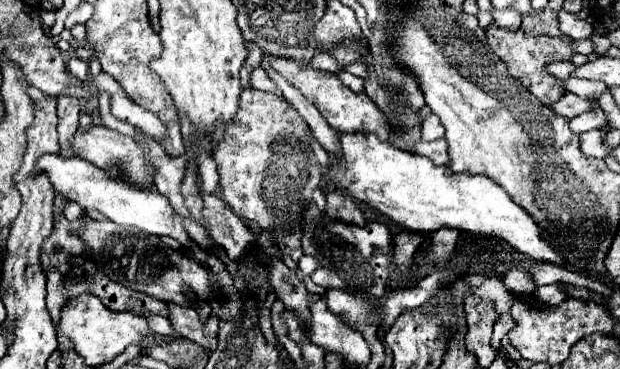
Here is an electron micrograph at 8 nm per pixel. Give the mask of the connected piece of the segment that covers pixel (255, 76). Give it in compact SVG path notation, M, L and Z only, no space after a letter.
M260 67L256 68L252 72L250 84L254 89L270 91L275 93L280 98L283 98L282 92L279 87L268 78L266 72Z

